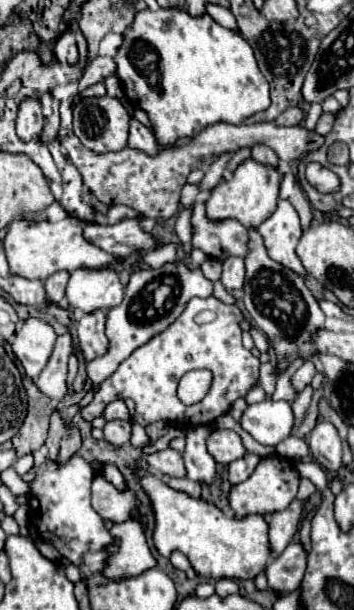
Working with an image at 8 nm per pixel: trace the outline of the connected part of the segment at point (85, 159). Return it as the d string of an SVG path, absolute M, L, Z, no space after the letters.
M216 122L212 126L206 126L200 134L196 134L188 144L184 146L164 146L156 156L144 154L142 150L124 146L118 152L106 152L96 154L82 146L82 142L68 134L60 138L62 148L66 150L68 160L78 168L84 184L88 190L104 204L124 204L134 208L136 212L150 216L154 220L166 222L180 210L180 190L186 184L188 174L194 168L200 168L204 158L220 156L222 152L236 152L244 146L252 148L256 142L264 142L266 146L272 146L272 150L278 154L280 160L292 162L300 160L300 156L310 154L318 150L324 144L324 136L316 134L314 130L306 130L304 126L276 126L274 122L256 122L256 124L228 124L228 122Z

